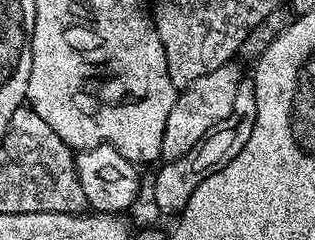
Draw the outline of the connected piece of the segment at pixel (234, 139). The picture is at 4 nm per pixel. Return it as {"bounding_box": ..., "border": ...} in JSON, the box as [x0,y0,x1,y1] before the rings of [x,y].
{"bounding_box":[154,77,256,217],"border":[[[243,77],[236,93],[236,102],[232,105],[232,113],[228,113],[228,117],[224,117],[224,121],[210,130],[191,151],[184,153],[184,157],[161,164],[163,167],[154,175],[155,209],[171,217],[181,215],[188,205],[188,197],[196,193],[196,185],[200,185],[204,177],[212,177],[212,173],[224,169],[224,165],[228,165],[228,161],[232,161],[232,157],[244,149],[248,137],[252,137],[252,125],[256,125],[256,89],[253,78]]]}

